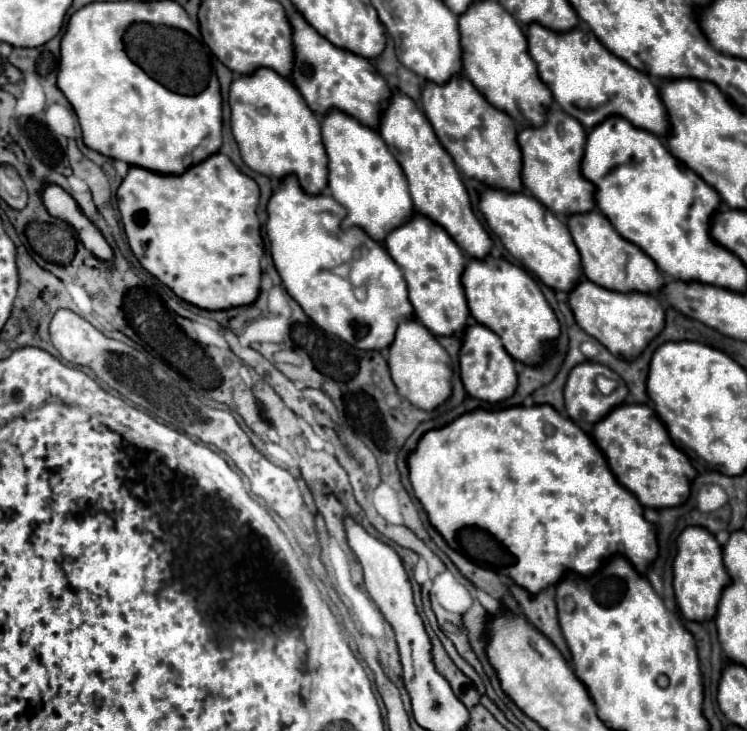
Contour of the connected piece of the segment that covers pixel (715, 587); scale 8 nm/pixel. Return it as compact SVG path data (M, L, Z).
M687 527L677 539L677 547L679 551L673 563L673 573L675 573L673 587L679 609L683 617L689 621L697 621L697 623L709 621L715 617L721 591L725 589L725 585L729 585L729 573L723 565L721 545L703 527Z

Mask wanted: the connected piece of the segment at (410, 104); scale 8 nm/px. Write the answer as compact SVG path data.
M395 93L389 101L389 107L381 113L379 133L383 141L389 145L393 157L397 157L409 181L409 193L415 211L429 217L433 223L441 225L453 237L453 241L465 251L467 257L485 259L491 251L493 241L471 209L469 193L461 181L461 175L451 155L437 141L433 127L429 125L423 111L415 105L415 101L403 93Z

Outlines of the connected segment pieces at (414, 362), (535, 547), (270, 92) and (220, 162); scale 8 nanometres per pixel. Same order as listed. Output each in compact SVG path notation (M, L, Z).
M417 319L401 321L397 335L395 335L395 341L389 347L387 363L389 363L391 377L393 377L393 383L399 391L399 395L405 397L411 405L415 405L423 411L437 409L453 393L453 387L451 387L451 375L453 375L451 357Z
M551 405L509 407L509 409L501 409L501 411L475 409L471 413L465 413L459 419L455 419L453 423L449 423L447 427L433 429L421 437L417 449L409 455L409 475L411 475L413 491L415 491L417 499L421 501L421 505L425 507L431 525L443 535L443 539L449 543L449 547L453 547L455 551L465 555L475 565L481 565L485 569L493 569L499 575L511 577L517 585L521 585L529 593L539 593L549 585L557 585L561 581L561 577L565 577L567 573L577 573L579 577L589 577L613 555L625 557L627 561L633 563L633 567L641 575L645 575L649 565L659 555L657 531L655 531L655 525L643 517L643 505L637 501L637 497L633 493L629 493L625 487L619 485L619 481L613 477L613 473L605 461L605 455L599 451L597 445L593 445L593 439L581 427L577 427L571 419L563 419Z
M257 69L253 75L241 75L231 83L229 105L231 131L247 167L279 181L295 175L307 195L323 193L327 187L327 157L321 145L321 125L289 79L273 69Z
M215 153L183 175L159 175L129 167L117 199L133 255L179 299L209 311L257 301L263 257L257 217L259 187L227 155Z

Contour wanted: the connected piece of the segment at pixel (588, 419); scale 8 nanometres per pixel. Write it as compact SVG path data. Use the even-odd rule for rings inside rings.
M585 361L585 363L577 365L569 373L569 379L565 385L567 415L573 421L587 423L587 425L595 425L605 415L609 415L615 407L623 405L625 397L627 397L627 385L623 383L623 379L617 373L613 373L609 367L605 367L601 363L593 363L593 361ZM597 375L615 379L619 383L619 387L611 395L603 395L595 387Z

